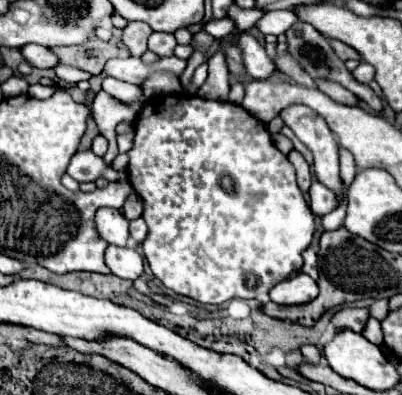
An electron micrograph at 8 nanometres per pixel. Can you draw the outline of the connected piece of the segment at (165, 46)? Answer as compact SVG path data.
M154 32L148 40L148 50L158 54L158 56L172 56L174 54L174 48L176 48L176 38L174 34L160 34L160 32Z

